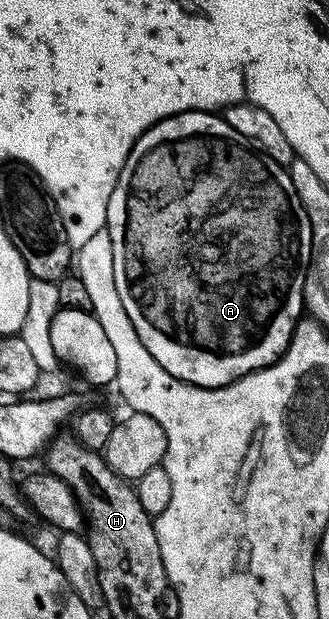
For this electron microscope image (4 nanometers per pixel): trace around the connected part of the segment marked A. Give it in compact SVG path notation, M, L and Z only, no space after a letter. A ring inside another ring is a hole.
M183 112L183 113L182 113L182 114L178 114L178 115L177 115L177 116L171 116L171 117L170 117L170 118L166 118L166 119L165 119L165 120L163 120L163 121L162 121L162 122L158 122L158 123L157 123L157 124L156 124L156 125L154 125L154 126L153 126L153 128L151 128L151 129L150 129L150 130L146 130L146 131L145 131L145 132L144 132L144 133L143 133L143 135L141 135L141 136L140 136L140 138L139 138L139 140L138 140L138 142L137 142L137 143L136 143L136 145L135 145L135 146L134 146L134 147L133 147L133 148L132 148L132 152L131 152L131 154L130 154L130 155L128 155L128 161L127 161L127 162L125 162L125 163L124 163L124 169L122 169L122 171L121 171L121 172L120 172L120 180L119 180L119 181L118 181L118 182L117 182L117 183L116 183L116 186L115 186L115 188L114 188L114 194L113 194L113 195L112 195L112 207L111 207L111 211L109 211L109 214L108 214L108 224L109 224L109 225L110 225L110 231L111 231L111 233L112 233L112 234L111 234L111 236L110 236L110 242L114 242L114 250L113 250L113 251L112 251L112 253L113 253L113 254L114 254L114 284L115 284L115 286L116 286L116 289L117 289L117 290L118 290L118 295L119 295L119 296L120 296L120 297L122 297L122 306L126 306L126 314L130 314L130 322L134 322L134 330L138 330L138 338L142 338L142 346L146 346L146 350L150 350L150 354L151 354L151 355L152 355L152 357L153 357L153 358L154 358L154 359L155 359L155 360L156 360L156 361L157 361L157 362L158 362L158 366L162 366L162 367L163 367L163 368L165 368L165 370L167 370L167 372L168 372L168 373L169 373L169 374L170 374L170 375L171 375L171 376L173 376L173 377L174 377L174 378L178 378L178 379L179 379L179 380L185 380L185 381L186 381L186 382L187 382L187 384L193 384L193 385L194 385L194 386L198 386L198 387L199 387L199 388L224 388L224 387L226 387L226 386L227 386L227 384L233 384L233 383L234 383L234 381L235 381L235 380L240 380L240 379L242 379L242 377L244 377L244 376L247 376L247 375L248 375L248 374L249 374L249 373L251 373L251 372L254 372L254 371L256 371L256 369L258 369L258 362L260 362L260 360L262 360L262 356L266 356L266 354L268 354L268 352L272 352L272 350L274 350L274 348L272 348L272 346L270 346L270 350L258 350L258 354L248 354L248 352L256 352L256 348L260 348L260 346L261 346L261 345L264 345L264 340L268 340L268 336L272 336L272 327L275 327L275 324L276 324L276 322L277 322L277 320L282 320L282 326L280 326L280 330L282 330L282 332L274 332L274 336L272 336L272 338L270 338L270 340L285 340L285 341L286 341L286 342L287 342L287 343L290 343L290 341L288 341L288 339L286 339L286 334L292 334L292 333L293 333L293 332L294 332L294 331L295 331L295 329L296 329L296 325L297 325L297 323L298 323L298 321L299 321L299 320L300 320L300 319L301 319L301 316L302 316L302 313L300 313L300 310L301 310L301 312L302 312L302 311L303 311L303 308L304 308L304 307L305 307L305 305L304 305L304 284L305 284L305 283L306 283L306 282L307 282L307 274L308 274L308 268L309 268L309 265L310 265L310 263L312 263L312 231L311 231L311 230L310 230L310 218L306 218L306 210L302 210L302 206L301 206L301 205L300 205L300 199L299 199L299 198L298 198L298 194L297 194L297 193L296 193L296 191L295 191L295 190L294 190L294 182L293 182L293 181L292 181L292 178L291 178L291 175L290 175L290 172L289 172L289 169L288 169L288 168L287 168L287 167L285 167L285 165L282 165L282 164L279 164L279 163L278 163L278 162L274 162L274 161L273 161L273 160L272 160L272 159L270 159L270 158L269 158L269 156L266 156L266 155L264 155L264 153L263 153L263 152L261 152L261 151L259 151L259 150L257 150L257 149L256 149L256 148L255 148L255 147L253 147L253 145L251 145L251 144L249 144L249 143L248 143L248 141L247 141L247 140L245 140L245 139L244 139L244 136L243 136L243 135L242 135L242 134L238 134L238 130L234 130L234 129L233 129L233 128L231 128L231 127L230 127L230 125L228 125L228 123L227 123L227 121L225 121L225 120L224 120L224 119L223 119L223 117L220 117L220 116L219 116L219 115L216 115L216 114L211 114L211 113L208 113L208 112Z

